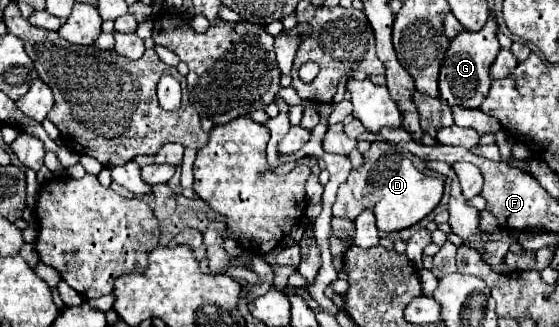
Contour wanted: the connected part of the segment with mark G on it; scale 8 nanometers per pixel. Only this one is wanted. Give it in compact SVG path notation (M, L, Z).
M496 16L486 22L486 26L478 32L460 32L456 38L450 40L450 46L446 50L446 58L440 68L440 98L448 106L464 106L464 108L478 108L482 100L488 94L490 88L490 64L496 60L496 54L500 50L498 38L496 38Z

